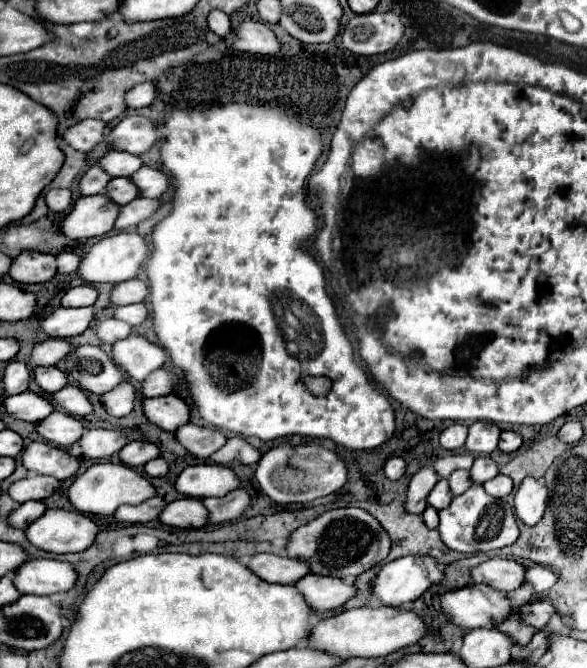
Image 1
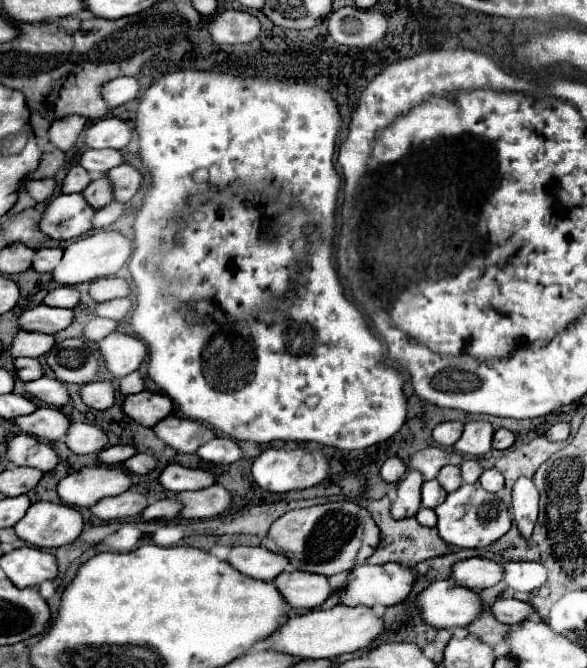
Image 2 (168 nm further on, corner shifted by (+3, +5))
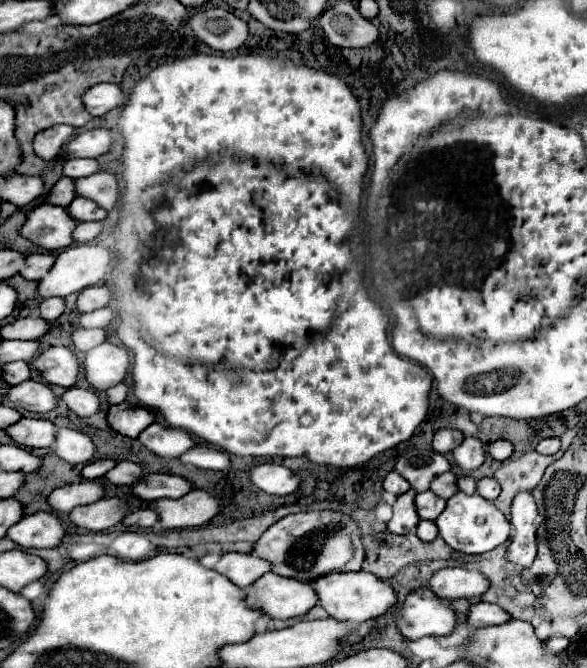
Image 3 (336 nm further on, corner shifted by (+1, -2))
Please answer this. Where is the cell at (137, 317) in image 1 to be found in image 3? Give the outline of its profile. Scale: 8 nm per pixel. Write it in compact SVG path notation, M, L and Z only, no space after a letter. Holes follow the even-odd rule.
M100 308L100 310L94 310L94 312L80 316L80 324L84 328L106 328L112 320L114 320L112 308Z

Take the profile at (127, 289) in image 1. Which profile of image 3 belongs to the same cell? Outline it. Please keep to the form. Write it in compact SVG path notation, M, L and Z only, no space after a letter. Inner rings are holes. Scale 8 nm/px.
M90 286L80 292L76 304L80 312L92 312L98 308L106 308L110 300L112 300L112 292L106 286Z

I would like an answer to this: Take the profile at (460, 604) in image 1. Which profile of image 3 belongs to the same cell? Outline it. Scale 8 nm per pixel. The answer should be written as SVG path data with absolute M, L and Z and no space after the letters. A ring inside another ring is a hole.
M418 588L408 594L398 628L408 640L422 636L448 636L456 628L456 610L450 600L442 600L430 592L430 588Z

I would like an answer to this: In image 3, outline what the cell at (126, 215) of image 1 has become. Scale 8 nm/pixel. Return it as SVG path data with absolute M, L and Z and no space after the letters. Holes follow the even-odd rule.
M80 222L74 230L74 240L78 244L92 242L102 232L102 222Z

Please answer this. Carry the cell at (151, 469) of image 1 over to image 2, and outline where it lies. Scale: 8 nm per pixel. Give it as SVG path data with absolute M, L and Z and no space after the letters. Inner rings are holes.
M136 453L130 459L126 459L122 463L122 467L128 469L128 473L144 475L144 473L150 473L156 467L156 459L152 455L148 455L148 453Z

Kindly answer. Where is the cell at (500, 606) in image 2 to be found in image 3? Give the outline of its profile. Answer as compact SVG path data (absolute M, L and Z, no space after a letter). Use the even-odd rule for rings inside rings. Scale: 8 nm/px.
M478 602L470 608L468 612L468 624L474 628L484 628L484 626L496 626L496 624L506 624L512 620L512 616L502 610L498 604L488 604L488 602Z

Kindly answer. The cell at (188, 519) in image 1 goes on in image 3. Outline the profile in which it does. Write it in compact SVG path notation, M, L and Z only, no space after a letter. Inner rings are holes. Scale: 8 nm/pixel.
M152 508L146 510L136 510L130 516L126 516L124 524L134 526L134 528L152 528L158 522L158 512Z

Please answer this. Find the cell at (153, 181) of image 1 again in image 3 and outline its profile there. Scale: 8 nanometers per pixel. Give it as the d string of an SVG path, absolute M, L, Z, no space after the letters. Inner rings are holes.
M98 172L86 178L76 180L78 196L86 196L94 200L106 212L114 210L120 198L120 184L112 172Z

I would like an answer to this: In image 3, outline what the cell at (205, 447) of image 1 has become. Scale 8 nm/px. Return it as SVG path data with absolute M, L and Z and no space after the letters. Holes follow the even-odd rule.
M158 422L150 424L138 436L138 440L148 450L152 450L154 454L158 454L162 458L178 458L178 456L182 456L182 452L188 452L190 448L196 446L196 442L192 440L192 436L186 430L162 426Z

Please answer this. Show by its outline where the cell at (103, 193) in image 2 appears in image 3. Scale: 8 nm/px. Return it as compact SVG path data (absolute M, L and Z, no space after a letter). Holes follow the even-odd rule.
M76 196L72 200L72 204L68 206L68 212L72 218L76 218L78 222L88 222L88 220L104 220L106 218L106 210L98 208L98 204L94 204L94 200L86 200L84 196Z

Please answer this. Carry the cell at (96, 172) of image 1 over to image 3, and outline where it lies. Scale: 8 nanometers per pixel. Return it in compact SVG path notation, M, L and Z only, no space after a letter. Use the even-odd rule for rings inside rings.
M68 176L60 178L60 180L56 182L56 186L52 188L52 192L48 194L48 202L50 202L50 204L56 204L56 206L68 206L74 198L76 198L74 180L70 180Z

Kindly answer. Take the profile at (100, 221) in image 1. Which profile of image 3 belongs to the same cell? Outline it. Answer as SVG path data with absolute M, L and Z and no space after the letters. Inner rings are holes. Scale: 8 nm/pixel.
M40 204L28 214L20 234L46 250L62 250L74 244L76 226L78 222L64 206Z

